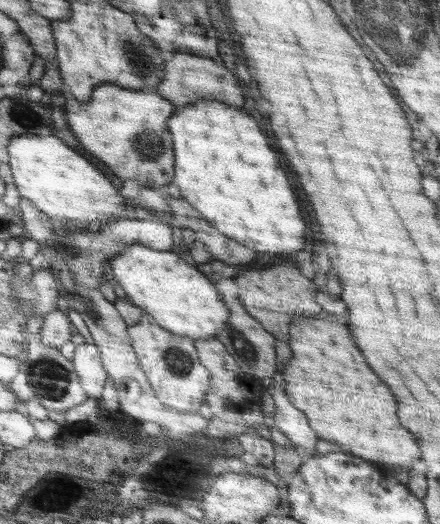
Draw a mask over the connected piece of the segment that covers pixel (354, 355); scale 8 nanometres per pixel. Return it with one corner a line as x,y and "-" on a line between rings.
325,311
318,316
296,315
289,324
289,333
292,340
288,340
288,346
292,350
292,358
282,365
280,372
286,381
286,396
296,409
302,410
310,426
322,436
328,438
328,442
334,442
342,446
344,450
374,462
396,462
390,466
412,466
420,458
420,450
416,444
416,438
400,426
396,416
396,400
390,392
390,388
378,380
378,376
368,368
364,362
364,356
360,356
360,350
356,348
348,328
346,328
347,315
330,315

